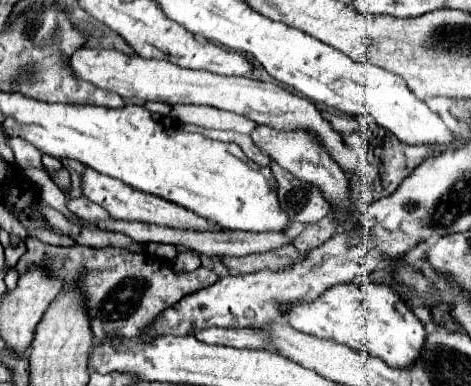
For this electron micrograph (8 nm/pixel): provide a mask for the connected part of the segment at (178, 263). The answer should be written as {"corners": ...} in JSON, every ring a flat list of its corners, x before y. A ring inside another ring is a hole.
{"corners":[[182,250,174,260,172,260,172,268,176,272,190,272,200,268,200,256,196,252,190,250]]}

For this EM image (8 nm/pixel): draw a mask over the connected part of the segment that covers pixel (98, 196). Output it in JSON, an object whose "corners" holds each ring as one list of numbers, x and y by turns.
{"corners":[[84,168,84,174,82,174,82,192,88,200,100,204,112,218,120,218,120,220,138,220,138,222,146,222,146,224,158,224,158,226,170,226,170,228,190,228,190,230,218,230,216,224,196,216,194,212,178,206,178,204,172,204,168,200,160,200,152,194,144,194,144,192,138,192,134,190,132,186,120,182,120,180,114,180,110,176,104,176,92,168]]}

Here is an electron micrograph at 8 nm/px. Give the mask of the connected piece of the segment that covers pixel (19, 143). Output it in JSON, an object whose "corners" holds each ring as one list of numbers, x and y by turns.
{"corners":[[8,138,12,150,14,150,14,156,16,156,16,166,20,170,28,168,28,166,36,166,36,168,42,168,40,164,40,156,42,152,34,146,34,144,28,144,26,140,22,138]]}

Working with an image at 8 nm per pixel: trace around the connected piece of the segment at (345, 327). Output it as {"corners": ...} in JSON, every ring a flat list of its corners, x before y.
{"corners":[[370,280,362,284,336,284,322,292,318,300,300,302,288,308,284,316,288,324,300,332,334,340,352,350,370,352,392,368,406,368,408,364,414,364,426,338,422,322,406,306,402,296,390,286,374,284]]}

